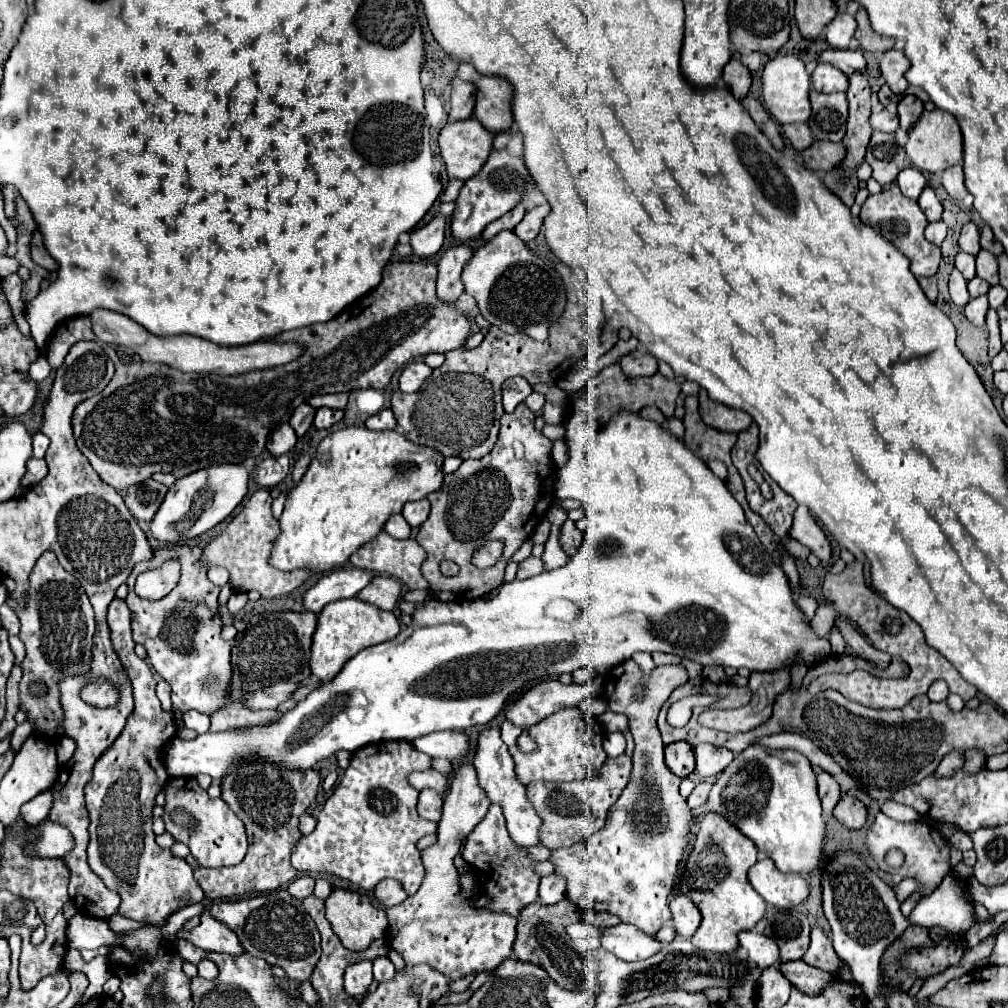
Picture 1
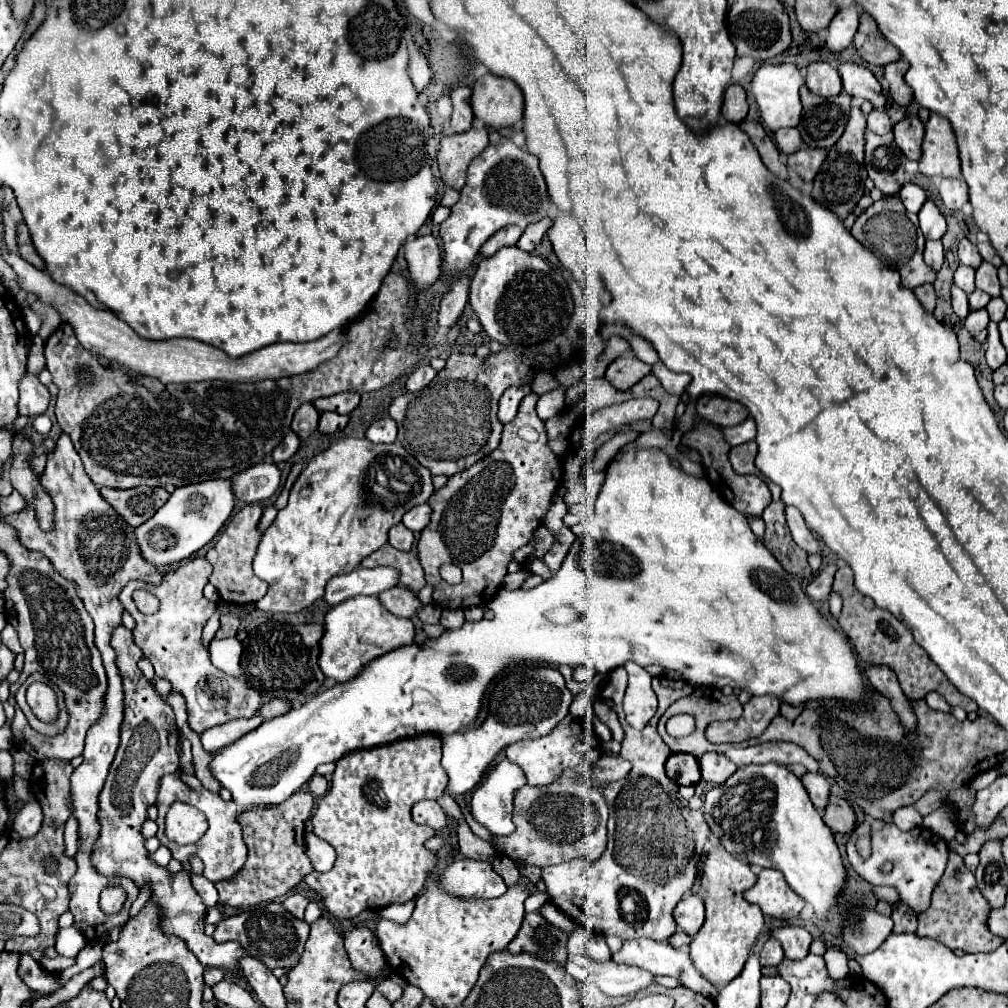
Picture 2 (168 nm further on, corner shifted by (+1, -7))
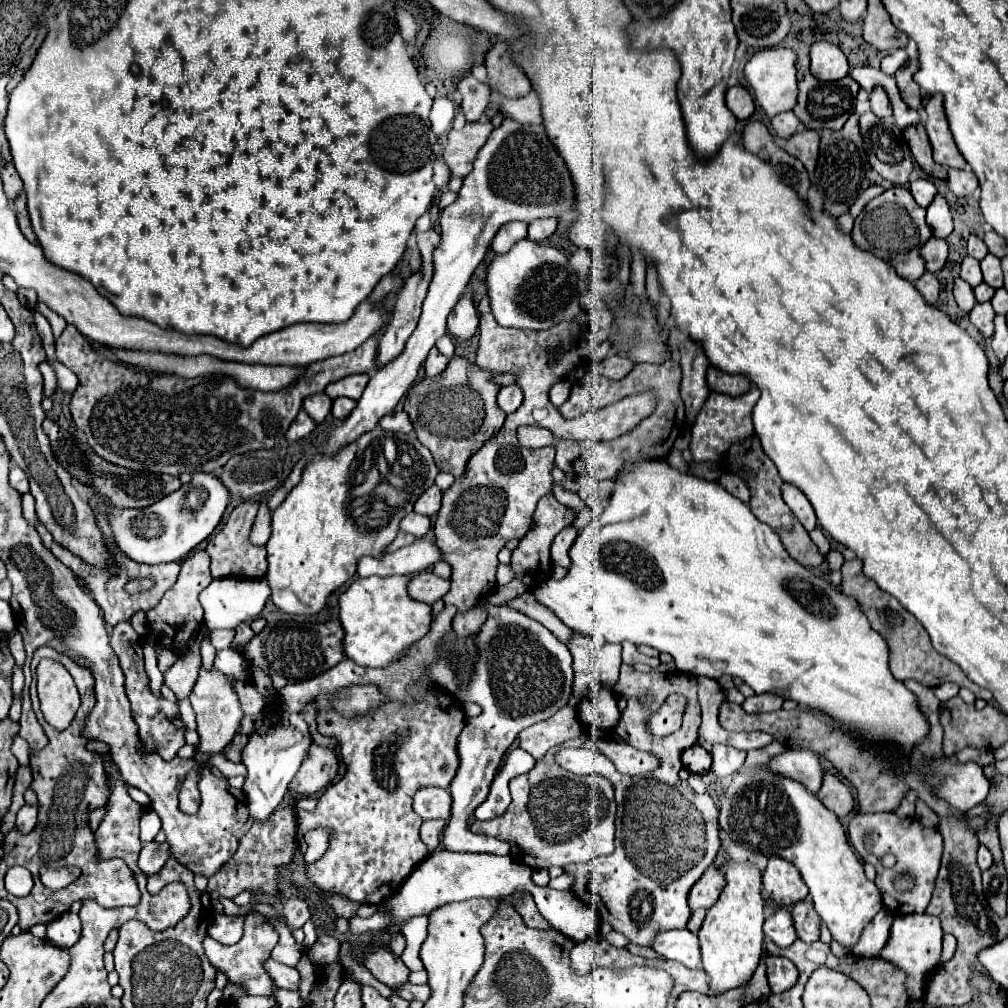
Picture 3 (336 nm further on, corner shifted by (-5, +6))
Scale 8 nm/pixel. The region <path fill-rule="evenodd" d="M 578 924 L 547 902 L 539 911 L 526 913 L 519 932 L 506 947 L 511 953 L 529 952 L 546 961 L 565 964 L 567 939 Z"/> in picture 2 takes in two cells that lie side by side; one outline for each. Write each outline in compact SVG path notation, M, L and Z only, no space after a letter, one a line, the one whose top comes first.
M545 903L541 908L539 908L538 913L541 915L542 919L547 921L547 923L565 932L568 936L571 936L573 931L578 927L578 924L575 924L573 919L570 919L568 915L565 915L565 912L554 907L553 903Z
M538 911L526 913L519 932L506 947L511 953L529 952L546 961L565 964L567 961L565 932L542 919Z

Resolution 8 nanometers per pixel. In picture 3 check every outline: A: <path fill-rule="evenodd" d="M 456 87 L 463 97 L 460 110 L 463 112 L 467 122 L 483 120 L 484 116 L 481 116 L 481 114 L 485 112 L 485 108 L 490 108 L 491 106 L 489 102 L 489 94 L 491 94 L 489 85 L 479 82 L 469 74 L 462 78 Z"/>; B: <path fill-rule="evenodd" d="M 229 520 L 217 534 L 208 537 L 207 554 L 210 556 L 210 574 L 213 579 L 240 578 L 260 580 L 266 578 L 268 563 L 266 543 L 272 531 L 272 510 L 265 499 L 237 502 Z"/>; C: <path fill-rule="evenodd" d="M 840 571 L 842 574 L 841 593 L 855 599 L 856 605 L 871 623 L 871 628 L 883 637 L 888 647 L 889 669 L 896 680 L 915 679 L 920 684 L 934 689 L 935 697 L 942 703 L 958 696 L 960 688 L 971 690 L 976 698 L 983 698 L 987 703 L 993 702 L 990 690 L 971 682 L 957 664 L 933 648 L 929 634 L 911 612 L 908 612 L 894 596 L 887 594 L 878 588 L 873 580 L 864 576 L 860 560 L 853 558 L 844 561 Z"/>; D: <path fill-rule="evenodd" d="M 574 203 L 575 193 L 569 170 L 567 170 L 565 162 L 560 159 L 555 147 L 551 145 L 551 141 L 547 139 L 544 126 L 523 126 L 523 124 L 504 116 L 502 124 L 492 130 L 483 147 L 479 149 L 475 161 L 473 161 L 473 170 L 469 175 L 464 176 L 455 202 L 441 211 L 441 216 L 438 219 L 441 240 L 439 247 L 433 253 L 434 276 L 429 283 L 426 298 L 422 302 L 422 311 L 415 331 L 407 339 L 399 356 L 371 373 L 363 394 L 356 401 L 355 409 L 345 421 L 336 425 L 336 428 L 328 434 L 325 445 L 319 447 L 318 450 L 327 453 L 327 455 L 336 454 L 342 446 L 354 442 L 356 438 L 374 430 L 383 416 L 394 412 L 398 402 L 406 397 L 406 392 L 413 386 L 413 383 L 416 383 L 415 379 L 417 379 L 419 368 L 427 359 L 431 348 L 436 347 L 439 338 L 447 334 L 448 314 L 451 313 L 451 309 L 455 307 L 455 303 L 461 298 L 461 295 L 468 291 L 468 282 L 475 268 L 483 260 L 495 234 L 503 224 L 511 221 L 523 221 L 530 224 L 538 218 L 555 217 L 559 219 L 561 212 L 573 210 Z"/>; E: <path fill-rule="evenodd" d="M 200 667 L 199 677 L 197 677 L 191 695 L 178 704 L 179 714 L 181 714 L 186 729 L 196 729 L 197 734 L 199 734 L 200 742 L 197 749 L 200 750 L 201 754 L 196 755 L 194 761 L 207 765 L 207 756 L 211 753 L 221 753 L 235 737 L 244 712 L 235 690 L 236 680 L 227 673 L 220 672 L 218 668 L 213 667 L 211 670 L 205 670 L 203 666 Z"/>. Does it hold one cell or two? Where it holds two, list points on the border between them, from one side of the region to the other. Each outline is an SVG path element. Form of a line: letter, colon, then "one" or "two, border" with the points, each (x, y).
A: one
B: two, border (260, 500), (249, 532), (249, 539), (255, 544), (265, 545)
C: two, border (960, 687), (954, 681), (942, 681), (933, 688)
D: one
E: two, border (188, 698), (195, 714), (196, 728)

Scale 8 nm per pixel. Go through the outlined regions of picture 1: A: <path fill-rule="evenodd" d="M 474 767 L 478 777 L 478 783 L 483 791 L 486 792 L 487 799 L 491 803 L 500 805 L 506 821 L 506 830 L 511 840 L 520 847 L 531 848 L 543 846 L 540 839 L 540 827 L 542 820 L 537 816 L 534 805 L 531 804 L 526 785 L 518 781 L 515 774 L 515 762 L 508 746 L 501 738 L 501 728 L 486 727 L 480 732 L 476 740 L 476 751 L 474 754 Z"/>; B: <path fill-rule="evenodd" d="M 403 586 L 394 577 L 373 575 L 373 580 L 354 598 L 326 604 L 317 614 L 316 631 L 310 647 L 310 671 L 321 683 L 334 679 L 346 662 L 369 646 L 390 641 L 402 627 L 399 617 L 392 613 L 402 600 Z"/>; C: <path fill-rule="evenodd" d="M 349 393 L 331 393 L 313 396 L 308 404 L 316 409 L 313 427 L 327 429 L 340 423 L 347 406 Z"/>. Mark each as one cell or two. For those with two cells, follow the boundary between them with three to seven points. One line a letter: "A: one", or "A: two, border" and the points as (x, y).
A: one
B: two, border (354, 597), (381, 609), (391, 611)
C: two, border (316, 409), (326, 406), (343, 411)

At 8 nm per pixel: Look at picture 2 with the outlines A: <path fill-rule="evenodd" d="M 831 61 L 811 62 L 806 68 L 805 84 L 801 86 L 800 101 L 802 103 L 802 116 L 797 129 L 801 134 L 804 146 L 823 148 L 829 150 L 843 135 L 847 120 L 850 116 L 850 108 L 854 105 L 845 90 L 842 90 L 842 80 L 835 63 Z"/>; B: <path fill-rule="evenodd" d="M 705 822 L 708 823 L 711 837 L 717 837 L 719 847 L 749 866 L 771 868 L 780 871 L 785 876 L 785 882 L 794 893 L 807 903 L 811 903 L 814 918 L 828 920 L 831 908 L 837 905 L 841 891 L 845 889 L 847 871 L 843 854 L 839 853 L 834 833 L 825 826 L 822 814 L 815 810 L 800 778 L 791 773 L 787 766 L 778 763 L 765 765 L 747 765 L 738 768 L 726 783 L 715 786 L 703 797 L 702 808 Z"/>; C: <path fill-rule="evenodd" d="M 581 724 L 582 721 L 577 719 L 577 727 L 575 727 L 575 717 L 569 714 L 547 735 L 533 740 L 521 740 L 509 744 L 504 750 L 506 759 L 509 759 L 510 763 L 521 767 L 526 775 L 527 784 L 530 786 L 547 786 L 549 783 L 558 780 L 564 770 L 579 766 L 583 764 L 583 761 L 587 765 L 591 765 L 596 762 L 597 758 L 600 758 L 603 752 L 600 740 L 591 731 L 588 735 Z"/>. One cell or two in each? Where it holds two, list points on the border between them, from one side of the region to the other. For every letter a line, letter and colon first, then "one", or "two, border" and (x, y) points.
A: two, border (805, 83), (814, 94), (826, 97), (835, 96), (842, 90)
B: one
C: one

